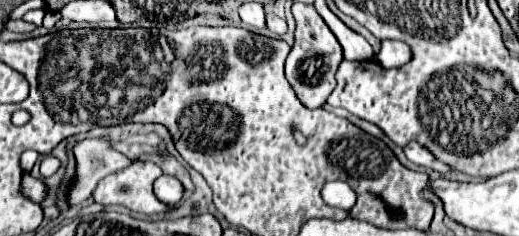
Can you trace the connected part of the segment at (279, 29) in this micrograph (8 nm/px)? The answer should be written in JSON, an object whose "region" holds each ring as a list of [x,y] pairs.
{"region":[[[266,16],[266,24],[270,31],[274,32],[277,35],[283,35],[287,32],[287,23],[286,20],[278,16]]]}

